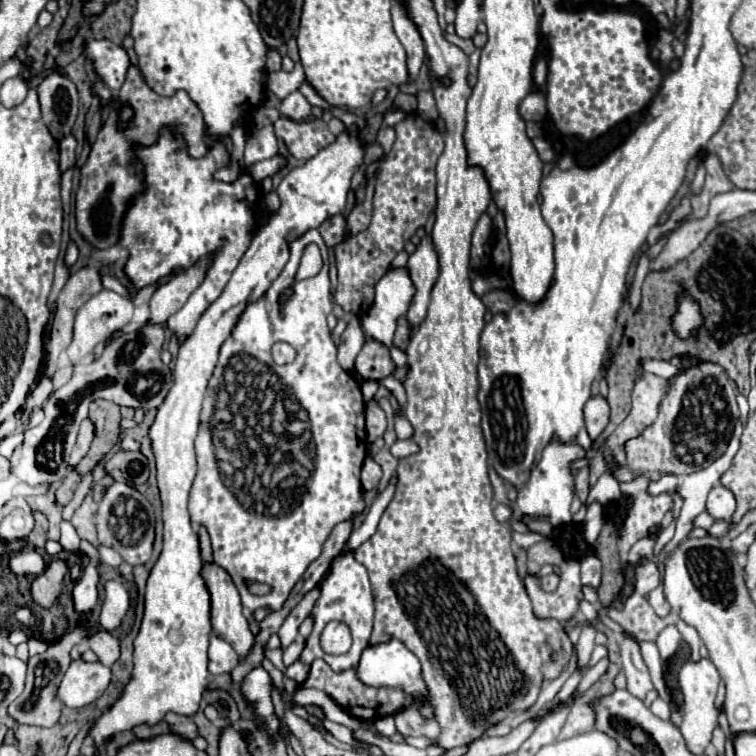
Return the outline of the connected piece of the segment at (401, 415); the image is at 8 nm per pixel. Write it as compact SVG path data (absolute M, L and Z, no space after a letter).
M393 395L389 397L389 400L394 409L395 432L397 438L401 440L411 439L414 429L405 416L406 407L401 407Z

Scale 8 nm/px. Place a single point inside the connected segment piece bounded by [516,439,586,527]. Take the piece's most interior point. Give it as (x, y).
(550, 490)

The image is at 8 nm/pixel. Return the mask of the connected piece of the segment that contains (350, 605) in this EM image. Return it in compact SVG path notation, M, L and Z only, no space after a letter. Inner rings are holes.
M352 553L340 555L338 559L334 559L328 579L322 583L322 595L314 605L312 617L314 617L314 629L312 629L310 637L306 639L306 647L304 647L302 655L300 655L300 661L312 663L314 659L324 659L334 671L344 671L344 669L350 669L352 665L356 665L360 661L360 651L364 651L364 647L368 647L368 637L372 633L374 599L372 599L372 591L370 591L368 571L366 571L364 565L360 565L352 557ZM330 621L342 621L352 631L354 643L352 643L350 651L346 651L344 655L326 655L322 651L322 647L320 647L320 633L326 627L326 623L330 623Z

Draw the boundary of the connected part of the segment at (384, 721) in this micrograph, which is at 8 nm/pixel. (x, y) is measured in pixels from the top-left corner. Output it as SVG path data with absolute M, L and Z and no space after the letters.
M388 715L388 717L380 717L380 719L376 719L376 729L380 731L380 733L384 733L384 735L394 735L396 733L396 727L394 727L394 717L392 715Z

